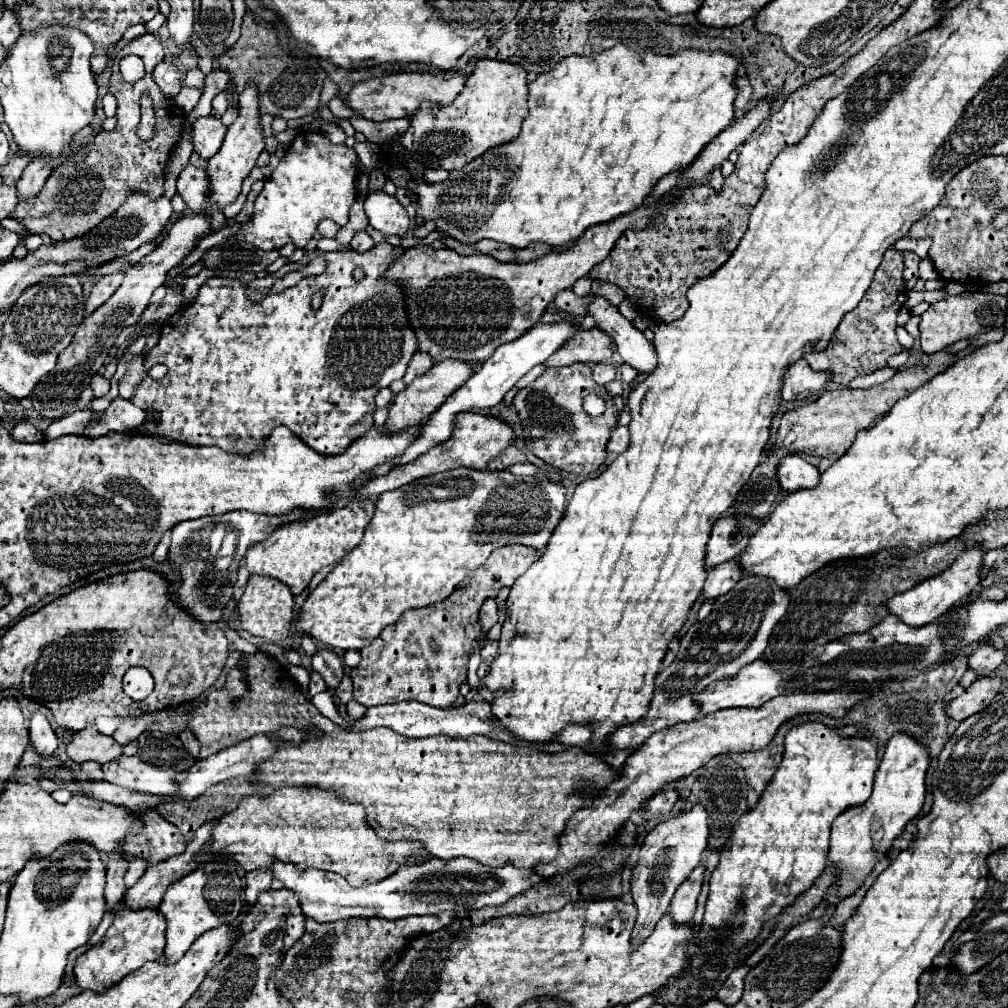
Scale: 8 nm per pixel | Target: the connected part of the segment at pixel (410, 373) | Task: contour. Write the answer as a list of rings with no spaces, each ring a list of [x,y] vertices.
[[[418,351],[418,353],[410,359],[410,363],[408,363],[408,371],[406,371],[406,375],[404,375],[402,381],[404,381],[406,385],[410,385],[410,383],[414,381],[414,377],[426,373],[430,367],[432,367],[432,359],[430,359],[430,355],[426,355],[426,351]]]

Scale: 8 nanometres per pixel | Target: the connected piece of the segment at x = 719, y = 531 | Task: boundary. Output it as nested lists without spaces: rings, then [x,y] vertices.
[[[720,517],[710,533],[710,541],[706,547],[706,571],[712,567],[738,557],[748,545],[748,531],[738,527],[734,517]]]

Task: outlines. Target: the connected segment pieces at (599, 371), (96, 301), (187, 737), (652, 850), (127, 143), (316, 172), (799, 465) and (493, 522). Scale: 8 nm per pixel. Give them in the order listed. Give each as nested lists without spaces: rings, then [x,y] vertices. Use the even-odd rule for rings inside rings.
[[[596,363],[594,365],[594,381],[598,381],[600,385],[606,385],[614,377],[616,377],[616,369],[612,363]]]
[[[116,271],[116,273],[110,273],[110,275],[102,275],[96,285],[92,287],[92,293],[90,297],[86,299],[86,311],[92,313],[96,307],[100,307],[102,303],[106,303],[112,293],[122,285],[122,279],[124,279],[124,271]]]
[[[184,729],[182,733],[180,733],[180,739],[182,739],[182,743],[186,745],[186,749],[192,753],[192,757],[196,757],[198,759],[198,751],[200,751],[200,743],[198,743],[198,739],[194,737],[194,733],[190,731],[190,729]]]
[[[696,803],[690,811],[680,811],[676,817],[658,823],[640,843],[640,859],[632,869],[632,899],[638,907],[638,919],[634,925],[632,939],[642,943],[656,927],[660,917],[668,911],[670,899],[678,885],[690,875],[690,871],[700,863],[702,851],[708,847],[708,811],[704,805]]]
[[[144,33],[132,39],[113,59],[110,89],[118,101],[116,109],[116,127],[112,131],[100,131],[90,143],[90,151],[78,149],[68,161],[60,163],[52,175],[48,177],[42,193],[34,201],[18,201],[12,217],[20,219],[30,233],[44,233],[54,241],[76,239],[86,231],[92,231],[102,219],[110,217],[132,193],[144,193],[150,199],[160,199],[164,189],[164,167],[170,151],[180,139],[184,125],[184,111],[174,105],[172,99],[166,99],[158,85],[152,79],[154,67],[164,59],[164,47],[160,39],[152,33]],[[128,55],[137,55],[144,61],[146,75],[136,83],[126,83],[120,75],[119,63]],[[148,93],[154,105],[156,125],[154,137],[150,141],[142,141],[136,135],[136,127],[140,123],[140,97]]]
[[[318,131],[298,133],[276,171],[266,179],[264,189],[256,199],[254,213],[250,221],[242,225],[236,239],[264,251],[280,249],[286,243],[306,247],[322,219],[332,219],[340,227],[346,225],[348,209],[358,198],[358,171],[360,159],[354,149],[334,145]]]
[[[788,455],[778,465],[778,479],[782,489],[792,493],[798,489],[816,487],[820,483],[820,471],[800,455]]]
[[[452,469],[382,493],[360,545],[350,551],[308,595],[300,609],[294,641],[288,647],[300,649],[300,637],[310,633],[320,643],[334,649],[364,649],[384,627],[394,625],[404,611],[444,601],[450,591],[454,591],[472,569],[480,567],[494,549],[504,545],[526,545],[536,551],[546,549],[554,527],[562,519],[566,497],[568,489],[548,479],[520,477],[510,471],[476,469]]]

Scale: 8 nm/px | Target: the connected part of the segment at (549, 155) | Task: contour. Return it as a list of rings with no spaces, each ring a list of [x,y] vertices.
[[[616,45],[612,49],[592,53],[592,55],[570,55],[562,61],[558,61],[548,73],[542,73],[536,81],[528,83],[530,95],[528,95],[528,117],[522,125],[522,135],[514,143],[506,143],[502,147],[486,151],[482,157],[470,161],[458,171],[450,171],[450,177],[442,183],[434,185],[418,185],[410,179],[410,189],[418,195],[418,209],[416,209],[416,223],[424,223],[428,219],[436,221],[436,229],[440,233],[446,233],[448,237],[460,241],[460,243],[476,243],[480,239],[494,239],[498,243],[510,245],[510,247],[528,247],[528,243],[546,243],[552,247],[566,245],[592,225],[612,221],[624,213],[634,211],[644,203],[644,197],[654,187],[654,183],[672,173],[688,167],[694,157],[734,119],[734,99],[738,93],[736,77],[738,69],[742,67],[742,61],[738,57],[732,57],[724,51],[700,51],[700,49],[682,49],[674,55],[656,55],[652,51],[640,55],[626,45]]]

